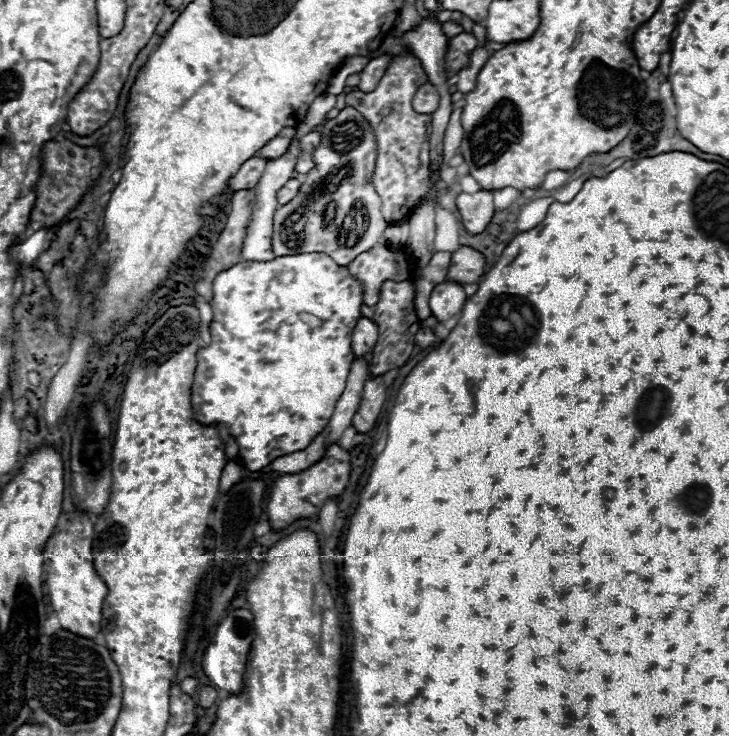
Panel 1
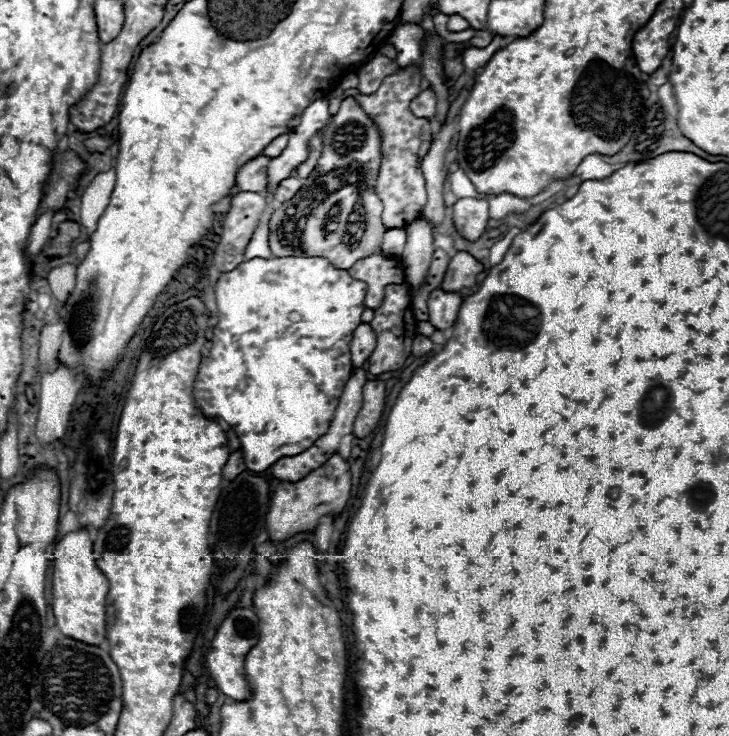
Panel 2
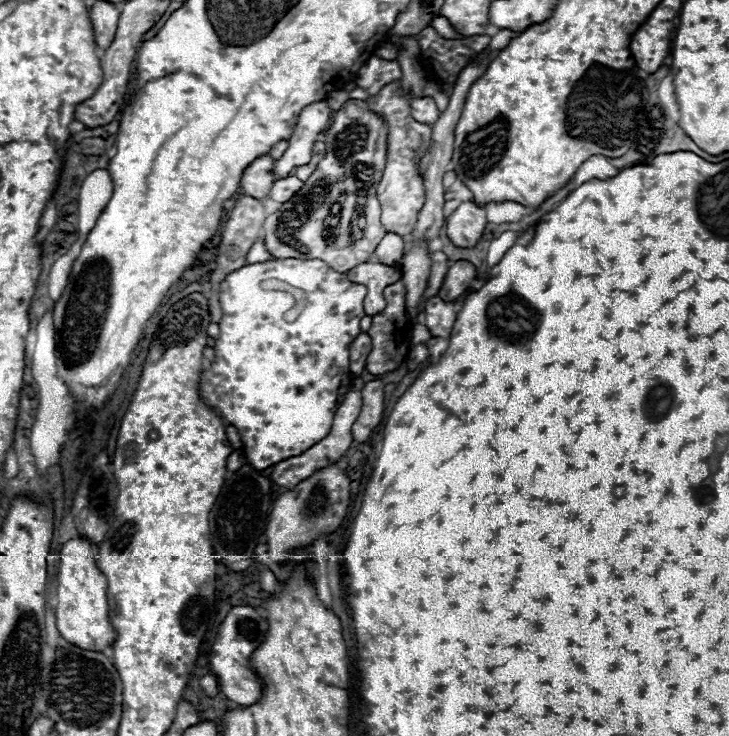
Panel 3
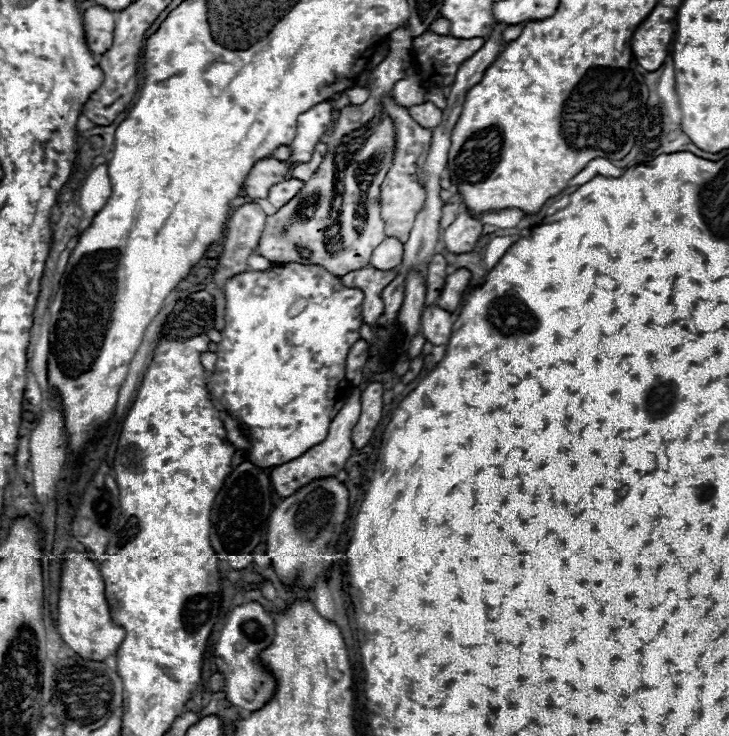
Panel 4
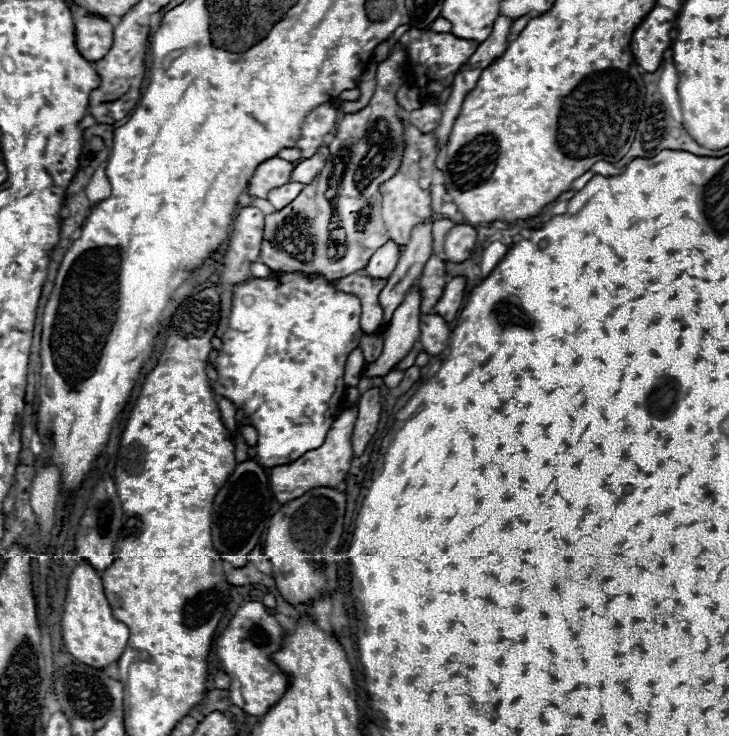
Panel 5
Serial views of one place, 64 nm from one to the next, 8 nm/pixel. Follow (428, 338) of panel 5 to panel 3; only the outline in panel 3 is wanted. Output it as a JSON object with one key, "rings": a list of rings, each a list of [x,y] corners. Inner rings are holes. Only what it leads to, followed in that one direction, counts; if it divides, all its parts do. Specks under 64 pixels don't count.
{"rings":[[[438,296],[426,300],[424,304],[424,326],[428,326],[434,338],[448,338],[458,314],[458,306],[452,302],[442,302]]]}

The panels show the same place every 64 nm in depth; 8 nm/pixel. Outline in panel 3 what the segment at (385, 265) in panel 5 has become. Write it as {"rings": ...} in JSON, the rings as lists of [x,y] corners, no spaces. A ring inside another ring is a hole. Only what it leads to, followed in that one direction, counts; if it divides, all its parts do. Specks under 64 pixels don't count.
{"rings":[[[386,234],[382,238],[382,242],[376,246],[374,250],[374,258],[380,262],[380,264],[388,264],[388,266],[394,266],[402,260],[404,256],[404,240],[396,234]]]}

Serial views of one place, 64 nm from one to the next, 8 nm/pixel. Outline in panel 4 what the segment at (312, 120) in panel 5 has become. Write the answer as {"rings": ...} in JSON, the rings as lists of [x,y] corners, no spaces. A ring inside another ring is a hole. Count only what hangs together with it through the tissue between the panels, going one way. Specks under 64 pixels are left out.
{"rings":[[[316,104],[300,116],[296,128],[296,140],[290,144],[292,158],[288,162],[308,162],[320,138],[334,126],[334,108],[332,104]]]}

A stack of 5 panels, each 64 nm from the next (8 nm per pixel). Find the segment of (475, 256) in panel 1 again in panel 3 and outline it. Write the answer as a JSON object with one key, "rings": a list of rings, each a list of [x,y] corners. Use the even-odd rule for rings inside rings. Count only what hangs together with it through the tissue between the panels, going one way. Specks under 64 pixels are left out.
{"rings":[[[454,262],[444,278],[444,284],[440,288],[440,298],[446,302],[456,302],[472,284],[476,276],[476,268],[470,262]]]}

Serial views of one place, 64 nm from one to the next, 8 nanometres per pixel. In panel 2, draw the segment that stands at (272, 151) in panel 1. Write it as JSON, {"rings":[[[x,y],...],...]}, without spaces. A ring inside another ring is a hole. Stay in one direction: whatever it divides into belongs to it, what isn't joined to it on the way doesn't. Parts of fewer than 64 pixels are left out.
{"rings":[[[288,134],[278,136],[276,140],[272,140],[272,144],[270,144],[262,154],[264,154],[264,156],[268,156],[268,158],[276,158],[276,156],[280,156],[280,154],[284,152],[286,144],[288,144]]]}

